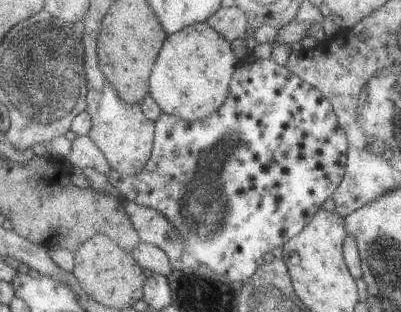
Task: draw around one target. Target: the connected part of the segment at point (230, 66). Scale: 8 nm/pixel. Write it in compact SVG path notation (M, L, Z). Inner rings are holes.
M208 22L187 26L174 34L168 34L162 52L150 77L150 94L157 100L165 114L184 120L202 120L218 111L230 96L230 83L243 60L237 59L233 45L219 30Z

